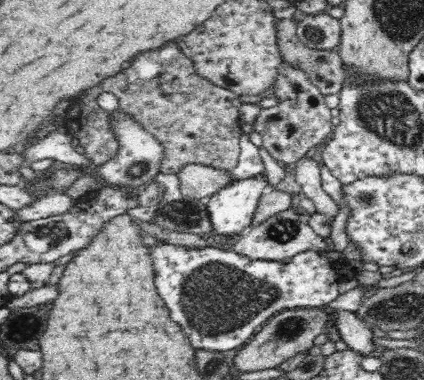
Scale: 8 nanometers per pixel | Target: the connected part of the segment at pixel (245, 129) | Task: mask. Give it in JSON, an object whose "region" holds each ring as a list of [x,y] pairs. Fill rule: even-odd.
{"region":[[[246,123],[241,127],[242,136],[240,136],[241,153],[239,154],[238,164],[227,172],[229,180],[242,180],[264,173],[264,162],[260,159],[260,148],[252,145],[248,141],[248,133],[251,125]]]}

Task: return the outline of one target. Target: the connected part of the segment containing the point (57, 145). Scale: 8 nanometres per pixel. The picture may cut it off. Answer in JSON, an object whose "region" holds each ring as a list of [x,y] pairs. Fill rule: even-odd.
{"region":[[[62,126],[58,132],[52,132],[42,142],[38,142],[38,144],[30,146],[28,150],[24,150],[22,155],[24,155],[24,159],[28,163],[36,160],[44,160],[44,158],[55,158],[60,163],[63,162],[66,165],[72,164],[74,167],[79,167],[85,172],[91,172],[96,164],[90,158],[86,157],[86,155],[79,154],[72,149],[70,142],[72,142],[72,136]]]}

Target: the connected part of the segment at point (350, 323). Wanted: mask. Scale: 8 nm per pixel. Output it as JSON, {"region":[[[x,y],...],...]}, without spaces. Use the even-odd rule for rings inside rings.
{"region":[[[336,310],[333,314],[334,330],[348,349],[368,354],[372,348],[376,347],[378,343],[374,340],[369,326],[355,313]]]}

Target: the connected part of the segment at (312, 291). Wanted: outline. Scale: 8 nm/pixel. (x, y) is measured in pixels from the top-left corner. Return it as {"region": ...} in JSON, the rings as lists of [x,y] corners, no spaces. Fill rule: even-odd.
{"region":[[[158,239],[156,244],[153,245],[153,264],[155,264],[155,270],[158,268],[158,278],[154,278],[154,282],[158,282],[158,294],[162,294],[162,298],[166,298],[166,306],[170,306],[170,318],[174,318],[174,322],[178,322],[178,326],[182,326],[182,330],[186,330],[186,338],[192,342],[194,348],[206,349],[211,352],[228,353],[240,348],[240,346],[246,344],[250,338],[253,338],[255,333],[262,328],[268,321],[270,321],[275,314],[286,310],[293,309],[312,309],[328,305],[338,298],[340,292],[340,282],[348,282],[348,280],[354,280],[357,278],[357,271],[354,268],[350,268],[349,264],[344,260],[342,263],[336,263],[327,258],[324,254],[320,254],[322,250],[310,250],[305,253],[300,253],[296,257],[292,257],[290,262],[284,264],[284,262],[250,259],[242,254],[237,254],[228,248],[218,247],[211,241],[204,247],[190,247],[180,244],[170,244],[162,239]]]}

